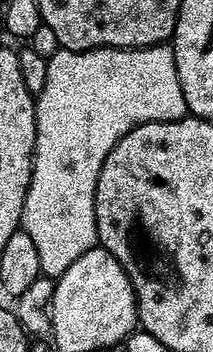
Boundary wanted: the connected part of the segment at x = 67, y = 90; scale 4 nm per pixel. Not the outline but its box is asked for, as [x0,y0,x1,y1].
[22,46,189,277]

